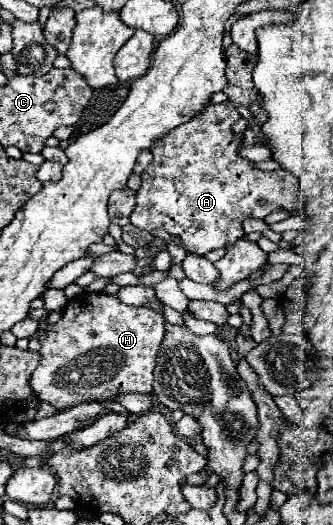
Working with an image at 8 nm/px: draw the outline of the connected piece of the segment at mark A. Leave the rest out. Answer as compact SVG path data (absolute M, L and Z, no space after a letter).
M231 101L209 103L193 121L155 143L151 149L153 161L141 173L143 183L131 213L135 227L145 231L165 229L169 235L181 237L185 251L205 255L237 243L243 237L245 219L265 219L279 209L303 209L295 175L285 169L261 171L253 161L239 155L241 139L231 129L239 117Z

